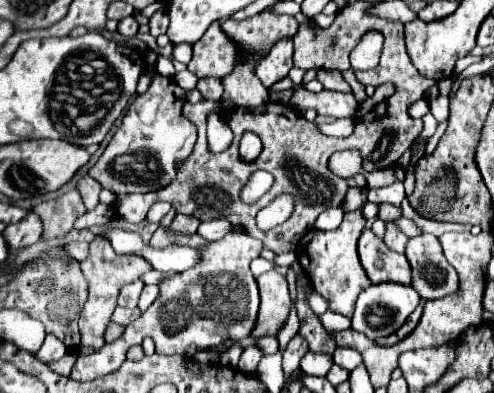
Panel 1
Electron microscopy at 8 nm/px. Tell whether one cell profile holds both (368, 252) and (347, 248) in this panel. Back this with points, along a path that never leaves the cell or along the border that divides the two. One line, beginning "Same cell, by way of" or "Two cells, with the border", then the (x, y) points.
Two cells, with the border (364, 230), (358, 240), (357, 253), (368, 280), (371, 280), (372, 284)

